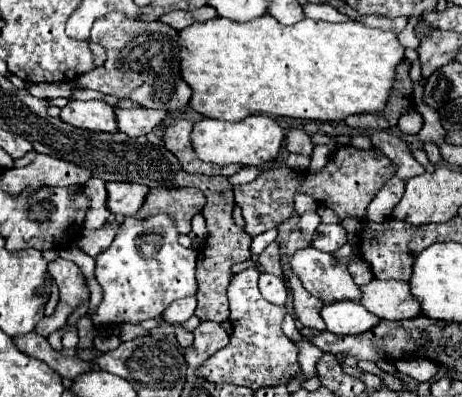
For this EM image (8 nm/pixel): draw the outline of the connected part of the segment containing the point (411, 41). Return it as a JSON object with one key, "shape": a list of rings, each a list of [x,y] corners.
{"shape":[[[410,17],[408,18],[408,24],[405,27],[404,30],[402,30],[398,34],[399,42],[405,47],[405,48],[413,48],[417,50],[417,48],[420,45],[419,39],[415,36],[414,28],[418,23],[417,17]]]}

